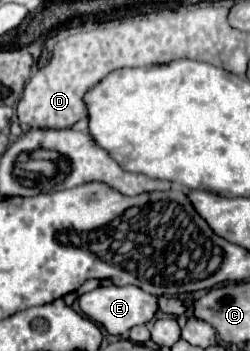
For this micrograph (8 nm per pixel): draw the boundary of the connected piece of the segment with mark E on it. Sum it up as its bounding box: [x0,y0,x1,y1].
[78,285,158,335]

